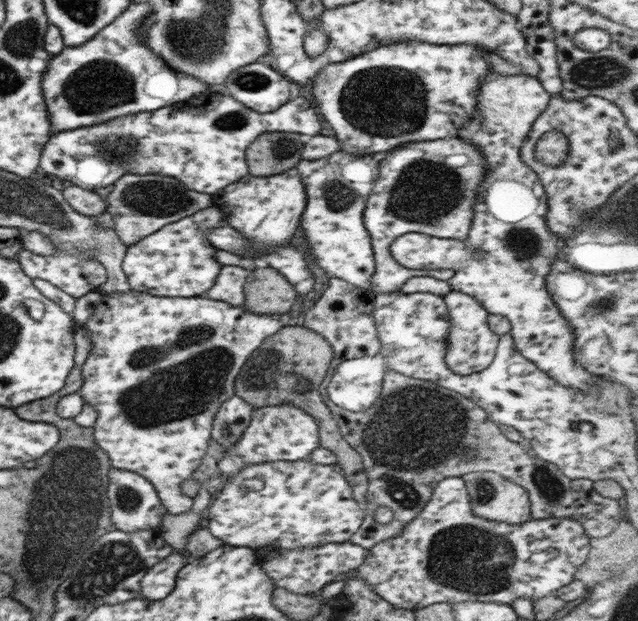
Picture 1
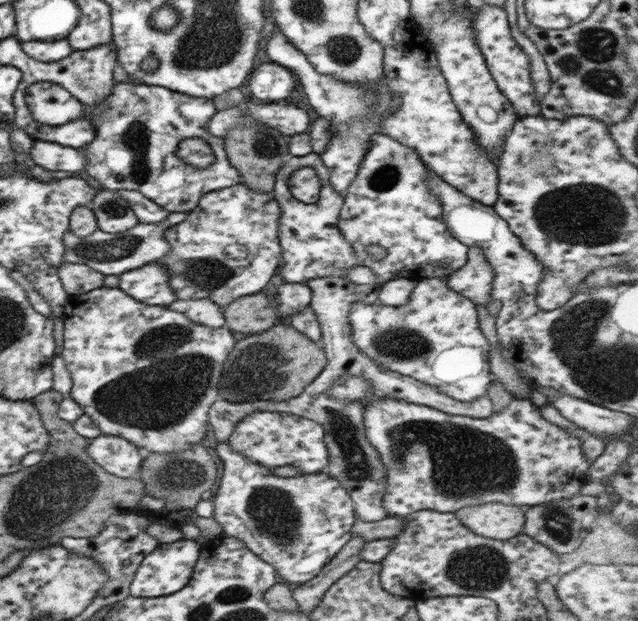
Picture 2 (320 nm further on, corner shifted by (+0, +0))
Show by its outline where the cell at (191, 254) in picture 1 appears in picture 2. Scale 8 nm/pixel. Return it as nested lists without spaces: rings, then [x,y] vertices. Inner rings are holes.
[[[160,260],[123,272],[118,277],[118,289],[143,304],[166,306],[176,299]]]

